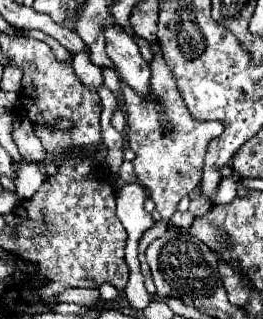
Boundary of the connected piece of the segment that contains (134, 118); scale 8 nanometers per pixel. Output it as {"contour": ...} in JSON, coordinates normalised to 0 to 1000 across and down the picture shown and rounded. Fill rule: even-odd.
{"contour":[[[589,172],[582,197],[574,197],[574,235],[582,235],[574,279],[589,285],[589,304],[605,317],[529,310],[529,298],[513,298],[513,285],[498,285],[498,273],[483,273],[475,260],[460,260],[460,266],[468,266],[475,323],[483,323],[483,436],[490,436],[490,461],[513,480],[513,498],[506,498],[513,549],[567,592],[574,630],[589,636],[616,683],[612,693],[589,699],[582,715],[551,724],[525,771],[525,812],[551,875],[551,900],[570,925],[586,925],[593,900],[555,821],[555,777],[582,752],[616,743],[635,724],[631,699],[643,693],[643,680],[665,668],[681,624],[719,611],[757,580],[757,561],[772,549],[772,486],[787,473],[787,448],[802,442],[802,429],[840,423],[848,386],[741,386],[726,373],[688,298],[665,273],[665,248],[658,248],[643,210],[620,197],[612,172]],[[620,367],[643,373],[658,392],[658,411],[635,423],[620,423],[612,392],[605,392]]]}

